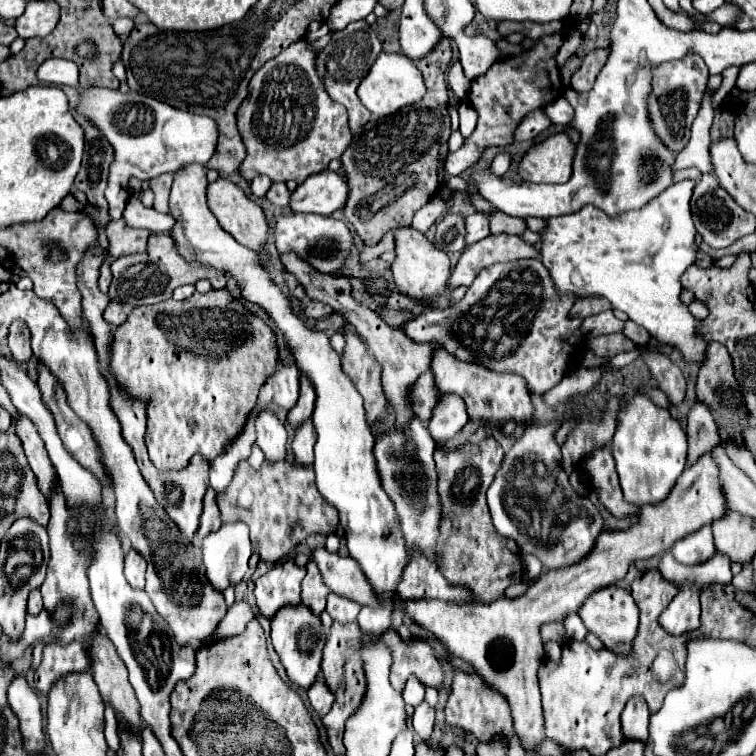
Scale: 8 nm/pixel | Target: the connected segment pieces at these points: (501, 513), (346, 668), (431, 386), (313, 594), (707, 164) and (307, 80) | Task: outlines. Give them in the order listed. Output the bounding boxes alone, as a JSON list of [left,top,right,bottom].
[[487,420,603,570],[321,622,365,755],[411,372,441,424],[301,562,329,614],[673,90,713,174],[237,40,351,184]]

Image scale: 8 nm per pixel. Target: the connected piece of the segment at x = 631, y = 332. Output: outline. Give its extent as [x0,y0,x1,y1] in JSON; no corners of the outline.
[623,320,651,346]

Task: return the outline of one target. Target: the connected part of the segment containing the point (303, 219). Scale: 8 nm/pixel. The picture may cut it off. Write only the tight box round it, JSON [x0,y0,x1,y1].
[275,214,353,272]

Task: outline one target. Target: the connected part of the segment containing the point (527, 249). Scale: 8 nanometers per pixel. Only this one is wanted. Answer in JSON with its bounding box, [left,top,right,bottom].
[449,234,539,290]

